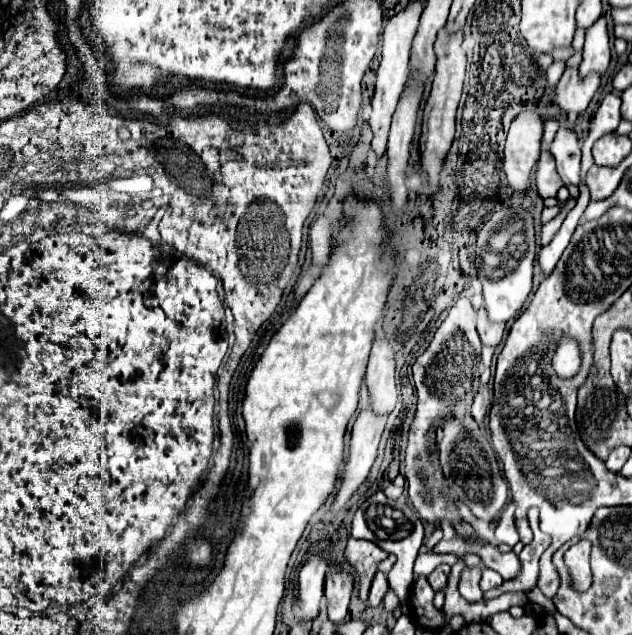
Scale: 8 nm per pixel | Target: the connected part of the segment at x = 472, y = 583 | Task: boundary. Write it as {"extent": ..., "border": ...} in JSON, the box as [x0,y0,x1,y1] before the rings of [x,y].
{"extent":[459,569,483,603],"border":[[[465,569],[463,575],[461,575],[461,581],[459,581],[459,591],[461,595],[469,601],[469,603],[477,603],[477,601],[483,601],[483,591],[479,587],[479,581],[481,581],[481,571],[479,569]]]}

